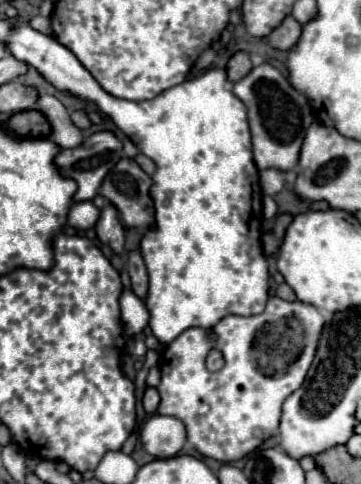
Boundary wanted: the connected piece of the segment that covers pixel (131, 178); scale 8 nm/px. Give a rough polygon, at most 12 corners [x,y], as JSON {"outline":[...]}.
{"outline":[[121,158],[101,194],[129,228],[153,228],[153,180]]}

